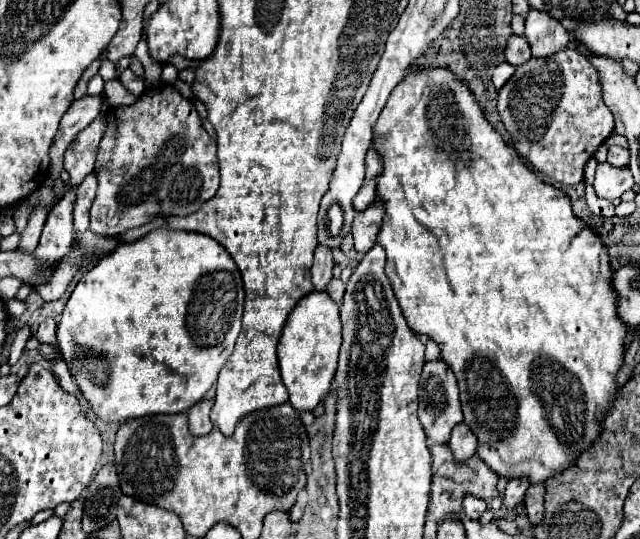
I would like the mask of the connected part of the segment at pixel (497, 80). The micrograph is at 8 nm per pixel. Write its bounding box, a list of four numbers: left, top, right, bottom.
[493,63,515,89]

